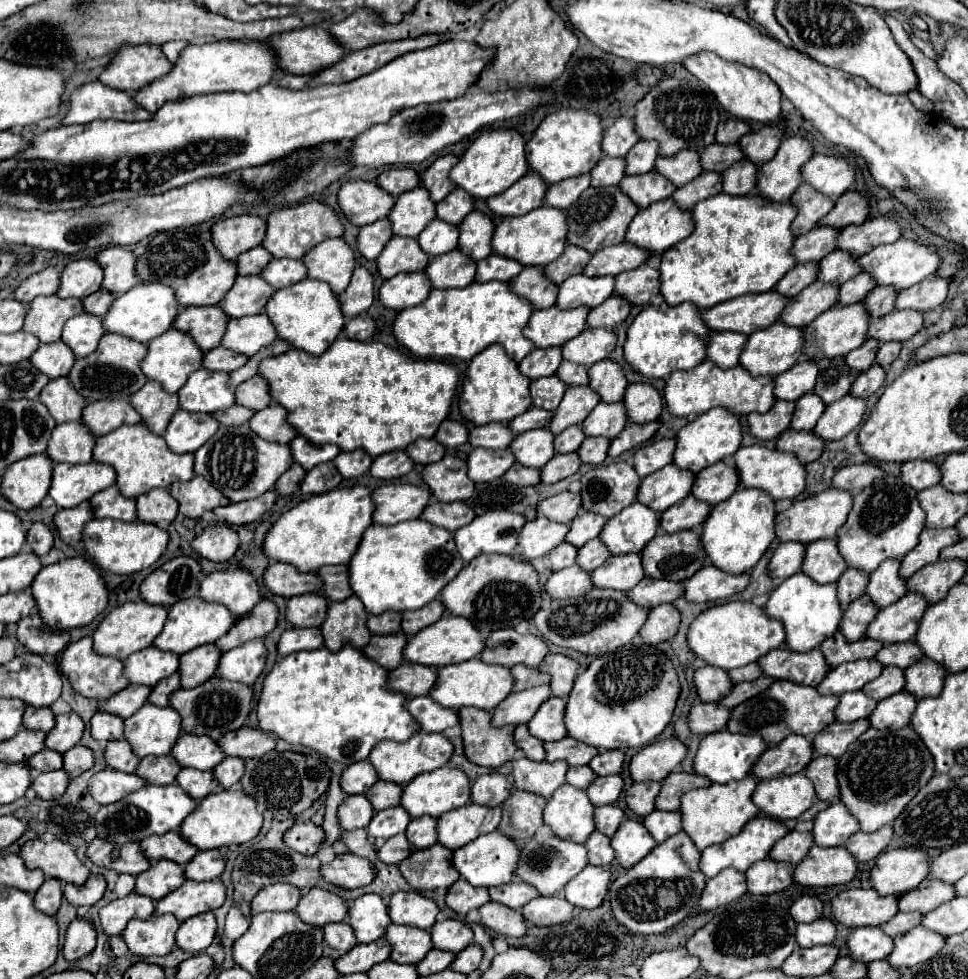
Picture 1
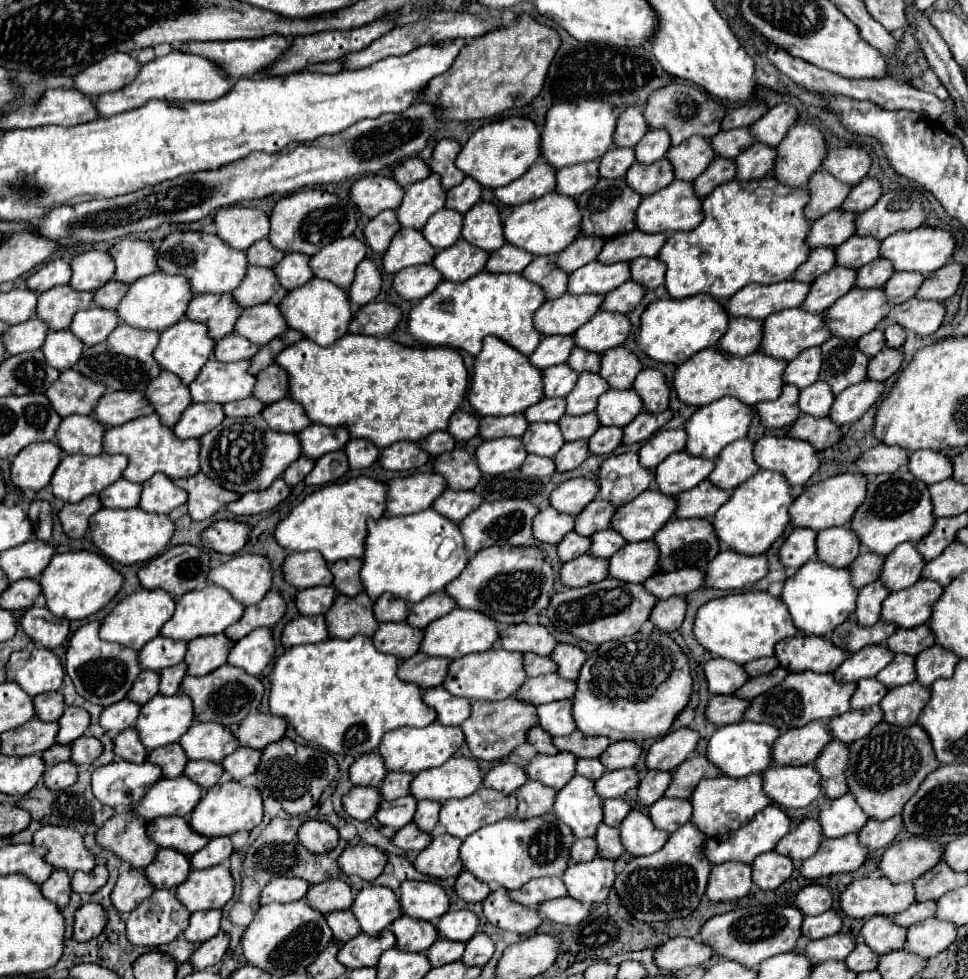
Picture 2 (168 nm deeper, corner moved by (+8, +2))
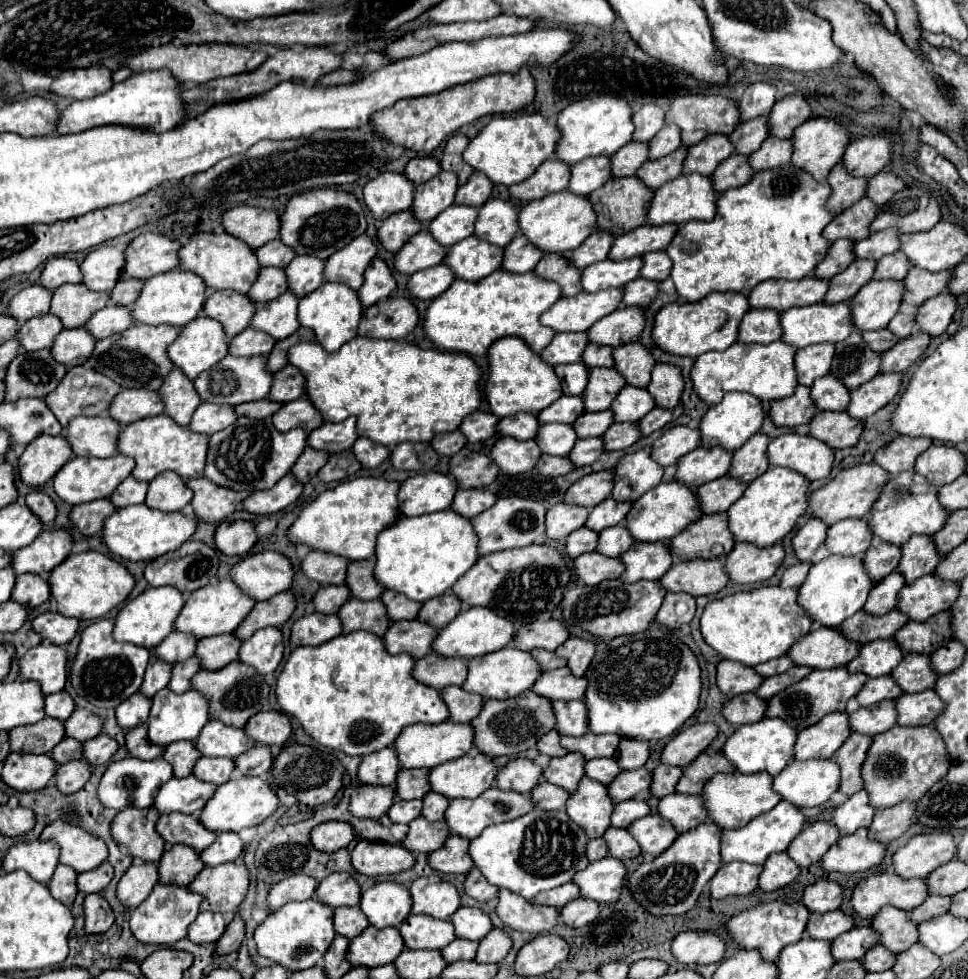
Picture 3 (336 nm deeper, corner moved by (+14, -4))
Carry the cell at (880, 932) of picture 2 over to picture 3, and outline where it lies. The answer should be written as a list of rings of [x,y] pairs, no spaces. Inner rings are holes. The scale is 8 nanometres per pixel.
[[[893,905],[883,907],[875,919],[873,929],[881,935],[881,945],[893,953],[901,953],[917,943],[917,925],[909,921],[909,913]]]

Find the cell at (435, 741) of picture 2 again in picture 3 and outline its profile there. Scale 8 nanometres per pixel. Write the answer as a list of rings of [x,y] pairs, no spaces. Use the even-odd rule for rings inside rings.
[[[453,721],[437,725],[409,725],[395,741],[395,749],[403,769],[413,769],[413,767],[433,769],[445,761],[463,757],[471,747],[473,747],[473,727],[469,723],[453,723]]]

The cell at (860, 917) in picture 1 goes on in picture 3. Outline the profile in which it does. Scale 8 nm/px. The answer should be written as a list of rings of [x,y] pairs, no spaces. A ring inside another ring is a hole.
[[[881,873],[861,881],[853,891],[851,903],[861,917],[873,917],[885,905],[911,911],[921,905],[927,895],[925,879],[903,879],[895,873]]]

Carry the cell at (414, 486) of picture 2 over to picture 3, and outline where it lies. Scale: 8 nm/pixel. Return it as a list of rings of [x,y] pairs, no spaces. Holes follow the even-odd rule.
[[[417,473],[403,481],[399,491],[399,509],[407,517],[435,513],[451,507],[457,481],[443,473]]]

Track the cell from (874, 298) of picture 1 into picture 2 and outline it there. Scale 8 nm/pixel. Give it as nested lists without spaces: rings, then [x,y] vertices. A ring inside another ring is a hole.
[[[893,273],[891,279],[887,279],[887,283],[883,285],[883,291],[887,295],[887,303],[893,307],[893,305],[899,305],[907,299],[911,299],[915,295],[915,291],[919,289],[919,285],[923,283],[925,275],[921,273]]]

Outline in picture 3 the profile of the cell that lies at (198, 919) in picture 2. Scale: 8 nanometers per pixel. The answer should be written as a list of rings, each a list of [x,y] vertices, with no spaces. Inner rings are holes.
[[[201,911],[199,917],[195,919],[195,923],[189,927],[189,939],[193,943],[199,945],[209,945],[221,939],[221,935],[227,929],[227,921],[221,913],[209,913],[209,911]]]

